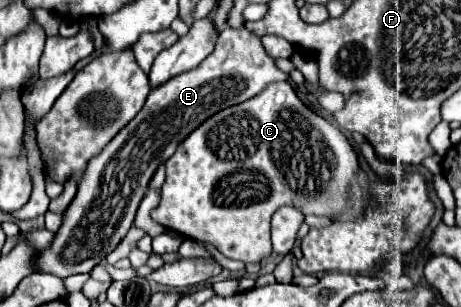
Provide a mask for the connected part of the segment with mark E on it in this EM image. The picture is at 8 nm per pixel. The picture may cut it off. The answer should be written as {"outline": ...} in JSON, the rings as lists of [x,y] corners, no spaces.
{"outline":[[[226,27],[220,31],[216,49],[196,69],[180,73],[154,87],[142,111],[124,129],[120,129],[96,157],[88,161],[78,183],[78,193],[62,213],[62,225],[54,233],[52,245],[34,257],[36,269],[56,277],[90,273],[94,265],[116,249],[132,227],[148,181],[158,165],[172,157],[176,143],[180,143],[210,115],[256,97],[262,89],[276,81],[288,81],[288,73],[276,69],[274,59],[266,55],[260,37],[248,33],[248,29]]]}

